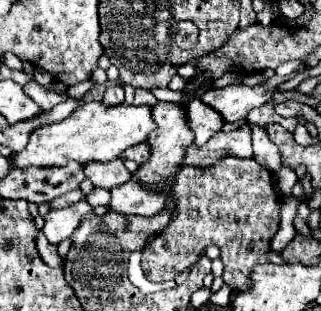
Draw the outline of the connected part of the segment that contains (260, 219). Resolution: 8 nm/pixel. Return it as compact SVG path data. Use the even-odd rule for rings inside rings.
M227 156L211 168L183 168L177 174L177 186L173 188L173 198L177 200L177 206L175 206L171 224L165 228L165 232L157 234L151 240L151 244L143 248L141 266L143 266L145 276L153 282L171 280L183 270L191 268L203 256L209 244L217 244L221 248L221 260L225 264L225 272L223 272L225 284L233 290L247 288L253 266L267 262L267 250L269 250L271 238L279 228L281 196L275 188L273 172L257 164L253 158L243 160L243 158Z

